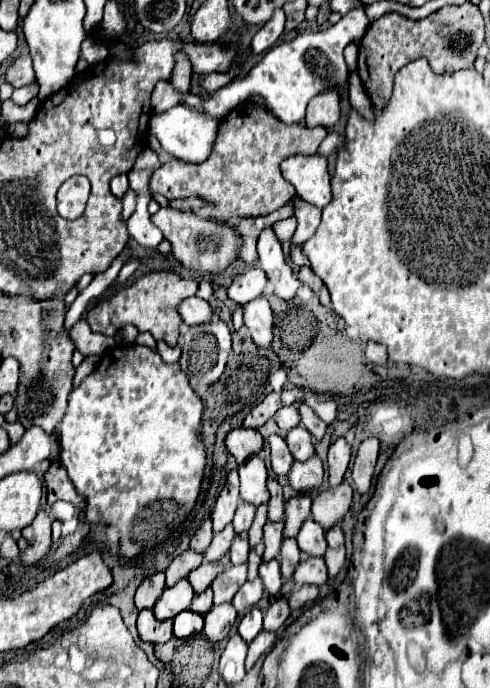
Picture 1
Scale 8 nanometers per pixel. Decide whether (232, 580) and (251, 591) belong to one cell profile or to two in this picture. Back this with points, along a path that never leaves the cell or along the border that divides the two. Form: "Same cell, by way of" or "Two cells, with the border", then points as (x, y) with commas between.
Two cells, with the border (232, 603), (232, 600), (234, 599), (236, 592), (238, 592), (238, 590), (247, 581)

